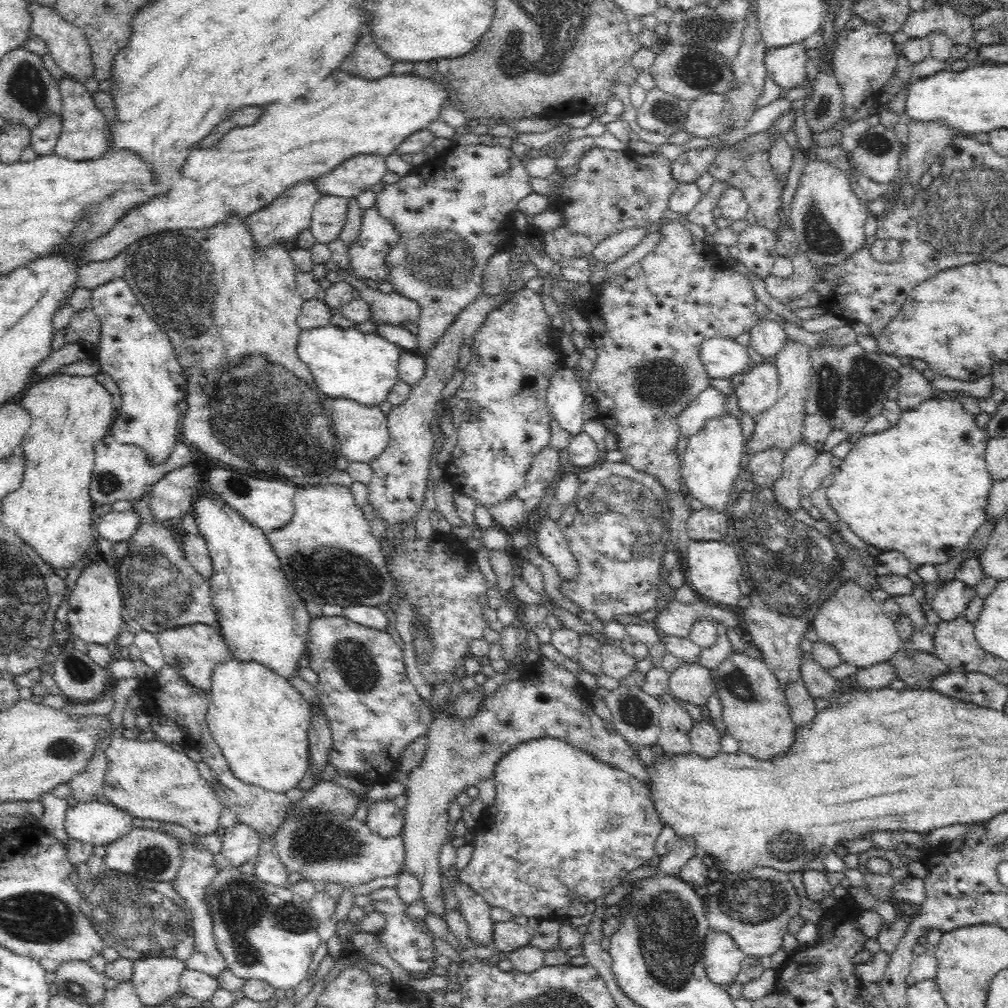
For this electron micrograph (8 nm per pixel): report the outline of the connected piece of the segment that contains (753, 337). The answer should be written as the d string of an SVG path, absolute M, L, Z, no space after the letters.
M759 319L751 328L748 344L761 356L775 356L785 345L787 338L782 322L772 319Z

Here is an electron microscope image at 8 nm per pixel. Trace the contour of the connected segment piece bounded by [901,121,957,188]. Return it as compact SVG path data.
M909 121L909 141L902 161L902 176L914 188L928 172L934 159L957 136L957 132L939 124Z

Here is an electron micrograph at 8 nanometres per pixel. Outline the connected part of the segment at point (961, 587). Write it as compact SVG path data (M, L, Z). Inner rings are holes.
M953 578L938 590L931 603L941 620L954 620L964 616L976 590L965 582Z

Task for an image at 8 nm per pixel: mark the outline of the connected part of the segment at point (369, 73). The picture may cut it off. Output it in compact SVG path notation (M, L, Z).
M366 33L356 42L347 58L342 60L340 70L368 80L378 80L382 76L390 75L394 64L395 62L378 48L374 35Z

